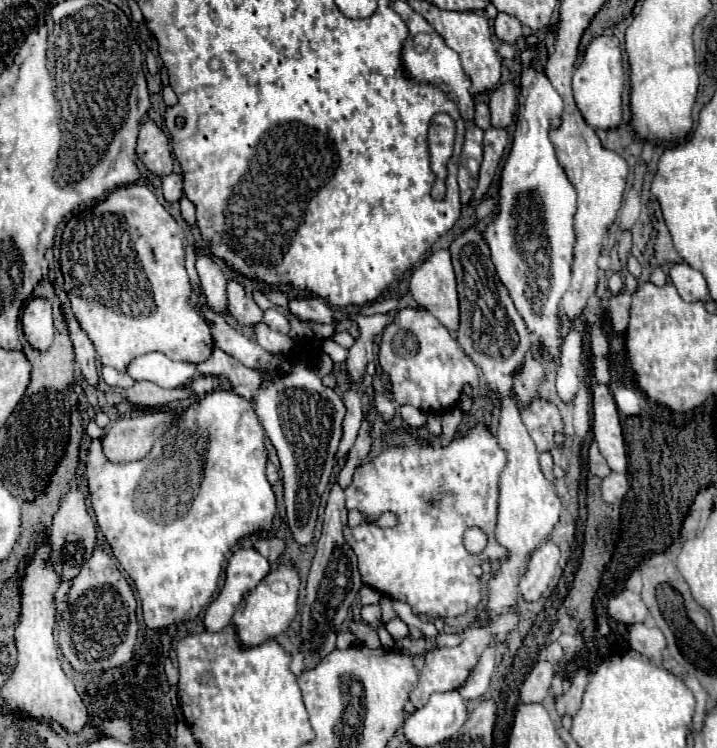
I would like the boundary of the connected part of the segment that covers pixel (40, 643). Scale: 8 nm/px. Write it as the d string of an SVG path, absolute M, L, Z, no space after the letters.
M45 542L37 548L21 582L21 620L15 630L19 660L13 674L7 678L3 686L3 700L5 700L5 710L9 712L17 710L37 720L53 718L65 730L77 732L87 722L87 708L81 702L73 682L65 676L59 664L57 642L53 636L53 626L55 626L53 594L59 586L59 576L51 566L47 566L47 558L49 558L49 546Z

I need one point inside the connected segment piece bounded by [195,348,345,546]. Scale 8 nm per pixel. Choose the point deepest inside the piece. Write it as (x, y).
(302, 418)

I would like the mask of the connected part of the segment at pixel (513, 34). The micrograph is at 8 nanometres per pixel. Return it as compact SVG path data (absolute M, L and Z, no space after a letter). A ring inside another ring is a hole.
M503 12L495 18L493 30L495 30L495 36L497 36L499 40L509 42L509 44L513 44L513 42L515 42L517 38L521 38L521 34L523 34L523 28L521 28L519 20L515 20L513 16L503 14Z

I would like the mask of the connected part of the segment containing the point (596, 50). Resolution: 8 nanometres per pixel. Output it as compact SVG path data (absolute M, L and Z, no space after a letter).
M613 34L597 36L585 50L583 64L573 74L573 94L579 112L591 128L613 130L623 122L623 86L625 70L619 50L619 40Z

